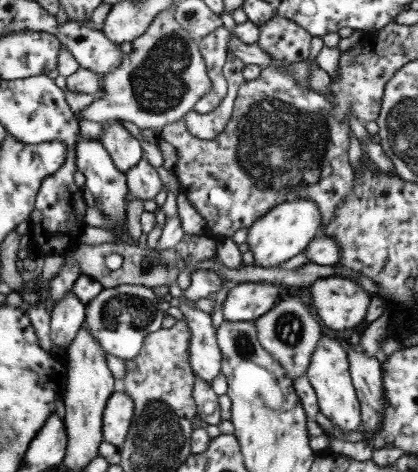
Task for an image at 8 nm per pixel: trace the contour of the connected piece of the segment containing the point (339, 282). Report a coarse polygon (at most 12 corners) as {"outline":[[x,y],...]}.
{"outline":[[346,277],[308,286],[325,327],[354,328],[372,295]]}

